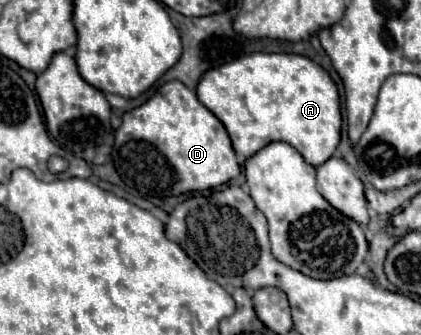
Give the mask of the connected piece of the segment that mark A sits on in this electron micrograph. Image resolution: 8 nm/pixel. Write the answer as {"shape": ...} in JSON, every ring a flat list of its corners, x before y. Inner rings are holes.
{"shape":[[253,52,241,56,233,62,221,64,203,72,197,84,197,98,223,122,227,134,233,142,233,150,245,158,253,156,257,150,267,146,269,142,281,140,291,144,305,162,311,166,323,164,333,156,339,138,341,138,341,108,339,108,339,92,329,74,315,64,313,60,299,54,265,54]]}

